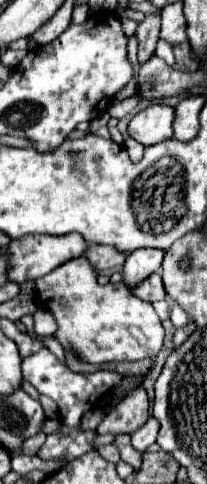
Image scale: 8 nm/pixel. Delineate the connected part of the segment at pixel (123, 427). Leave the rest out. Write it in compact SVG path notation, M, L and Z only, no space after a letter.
M137 387L99 423L97 433L133 433L145 419L149 419L149 397L145 387Z

